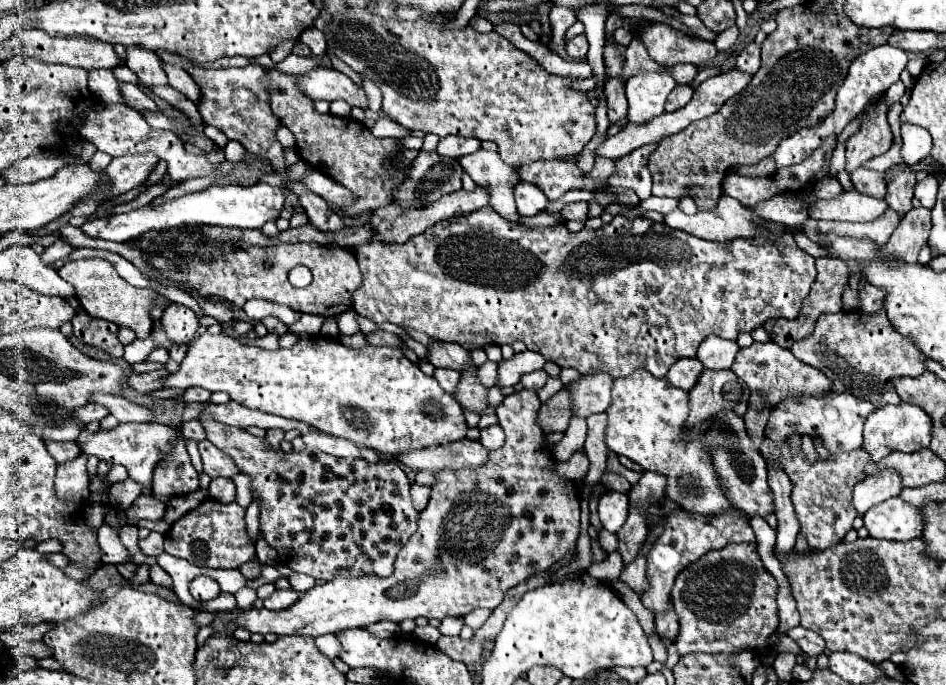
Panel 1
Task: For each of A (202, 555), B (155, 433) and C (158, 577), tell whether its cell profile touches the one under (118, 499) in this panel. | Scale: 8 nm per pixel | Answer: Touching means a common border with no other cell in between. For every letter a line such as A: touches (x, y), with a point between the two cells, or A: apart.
A: apart
B: touches (139, 482)
C: apart

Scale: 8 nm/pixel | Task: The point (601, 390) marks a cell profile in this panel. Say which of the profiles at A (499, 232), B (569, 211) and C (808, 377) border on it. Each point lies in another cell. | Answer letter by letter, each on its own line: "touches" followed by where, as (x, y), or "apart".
A: touches (599, 370)
B: apart
C: apart

